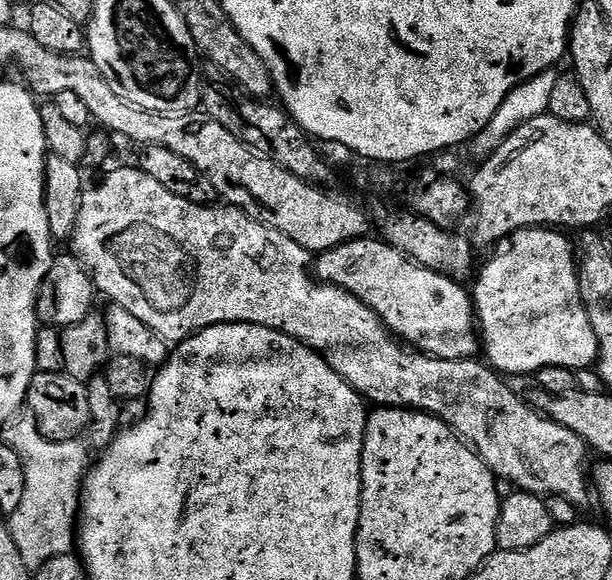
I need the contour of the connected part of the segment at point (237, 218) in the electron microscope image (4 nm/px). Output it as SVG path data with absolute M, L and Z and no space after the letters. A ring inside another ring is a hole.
M138 166L119 167L116 171L108 173L104 183L97 184L92 191L90 188L79 200L79 209L75 212L75 222L69 236L69 243L75 246L73 248L75 258L91 272L91 277L95 281L96 292L102 298L104 295L107 301L121 305L121 309L129 309L129 313L133 313L133 317L145 321L145 325L149 325L149 329L153 329L153 333L157 333L162 339L166 339L168 344L178 345L184 339L188 339L190 335L204 331L206 327L221 325L222 323L252 323L258 327L268 327L274 331L280 331L316 351L357 394L363 396L368 404L381 407L406 407L412 411L425 411L429 415L436 415L438 419L443 419L445 425L452 427L456 435L483 458L485 465L496 477L500 480L508 479L509 482L515 483L511 485L514 485L518 490L528 491L531 495L540 497L556 495L576 505L583 505L587 499L587 491L589 495L589 463L587 467L589 448L581 437L577 437L577 433L565 429L565 425L557 425L557 421L546 419L544 415L540 415L534 407L529 405L524 396L522 399L509 384L502 383L502 381L507 381L500 378L486 362L480 361L478 358L449 361L448 359L435 359L432 355L416 353L414 350L408 349L388 331L382 321L361 300L353 297L345 289L333 286L332 283L320 283L316 280L312 271L312 252L306 251L301 245L297 245L297 241L285 237L285 233L281 233L272 227L266 227L265 224L259 223L255 219L250 219L246 213L238 211L235 207L204 205L200 202L185 201L185 197L177 197L174 193L169 193L169 189L165 189L165 185L153 181L153 177L149 177L140 171Z

